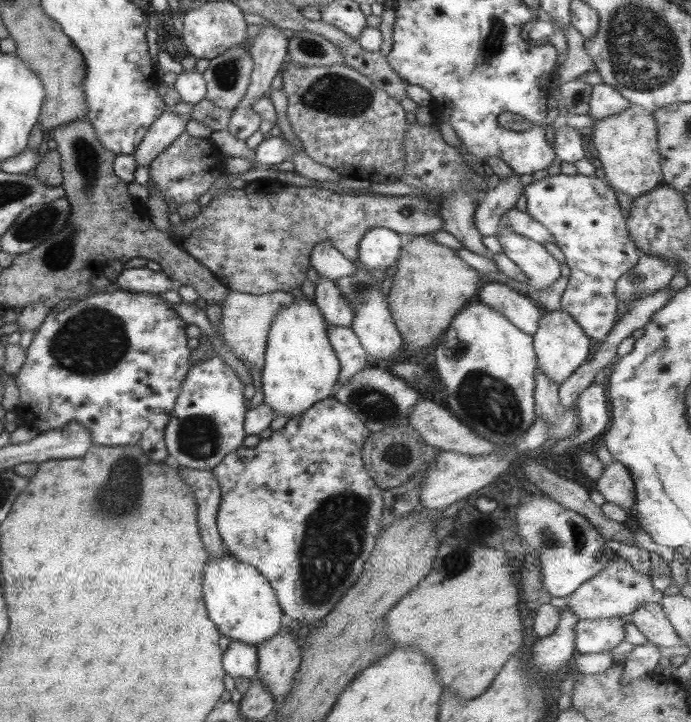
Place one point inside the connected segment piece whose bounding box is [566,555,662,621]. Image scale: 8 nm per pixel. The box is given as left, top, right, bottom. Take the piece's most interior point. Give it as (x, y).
(616, 591)

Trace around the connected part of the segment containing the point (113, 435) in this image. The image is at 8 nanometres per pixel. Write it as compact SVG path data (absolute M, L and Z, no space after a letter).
M118 289L112 293L98 293L89 296L89 298L80 298L77 302L69 304L68 307L57 313L49 312L45 315L43 322L36 328L35 335L28 347L25 348L25 361L18 372L14 374L19 400L13 408L14 414L19 419L20 424L35 430L37 435L43 434L47 430L61 428L69 422L75 422L81 424L89 432L91 444L99 444L99 446L137 446L153 462L168 461L164 440L165 425L169 422L169 415L173 410L175 398L181 390L181 382L187 374L190 362L191 350L187 347L188 338L185 335L187 325L171 309L169 302L163 301L157 294L148 292L131 293Z

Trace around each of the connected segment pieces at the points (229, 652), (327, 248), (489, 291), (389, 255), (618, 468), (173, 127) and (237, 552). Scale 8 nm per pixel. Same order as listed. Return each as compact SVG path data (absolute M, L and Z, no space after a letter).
M230 640L224 653L222 653L221 667L223 672L235 677L252 679L257 670L256 645Z
M321 241L313 247L309 264L318 275L334 281L355 274L355 265L341 255L331 241Z
M485 281L477 290L474 299L504 316L525 334L532 335L537 330L541 307L505 284Z
M388 228L369 229L358 244L357 260L369 268L384 272L387 266L395 264L400 249L400 238Z
M613 461L603 469L601 476L595 480L594 490L597 490L604 498L621 510L629 512L635 503L635 491L633 479L629 475L629 469L619 461Z
M169 109L163 112L158 120L149 125L141 143L132 153L131 156L135 158L135 164L137 166L149 165L157 154L168 148L169 144L172 144L173 140L185 131L185 125L186 123Z
M327 397L311 405L303 413L289 418L285 425L272 431L266 438L260 440L251 448L243 446L236 448L221 458L212 469L213 477L219 485L219 504L216 512L216 529L221 537L226 552L233 555L238 562L249 564L269 582L277 603L285 620L296 620L302 625L308 625L308 632L316 626L325 615L333 611L333 607L345 595L345 592L356 583L363 571L363 564L374 549L374 544L381 528L379 519L383 511L383 490L373 482L362 463L361 447L370 431L345 405Z

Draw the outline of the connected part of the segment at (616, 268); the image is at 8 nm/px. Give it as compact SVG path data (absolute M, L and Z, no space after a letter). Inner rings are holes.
M580 174L547 175L538 180L532 180L524 186L523 194L526 200L526 214L538 224L547 228L549 234L555 238L555 245L565 257L565 264L570 270L565 290L560 298L559 308L567 312L585 333L587 338L601 342L613 328L615 312L617 310L617 297L613 295L615 280L620 274L628 272L638 261L639 249L627 235L626 219L621 216L620 204L615 193L607 187L607 183L594 175L583 176Z

